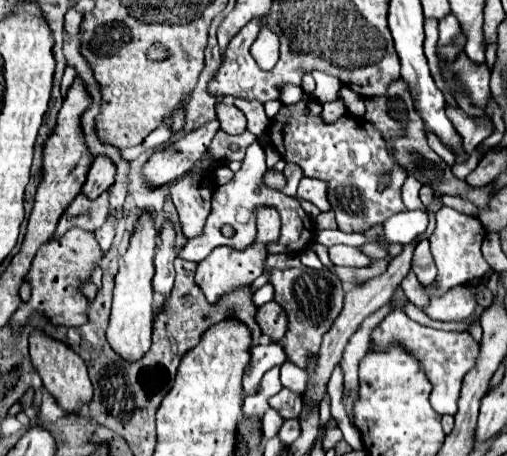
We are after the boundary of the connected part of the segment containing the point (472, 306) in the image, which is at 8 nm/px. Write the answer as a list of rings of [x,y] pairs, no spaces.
[[[455,287],[447,291],[443,297],[431,297],[431,303],[427,307],[429,317],[471,317],[477,309],[475,297],[463,289]]]

